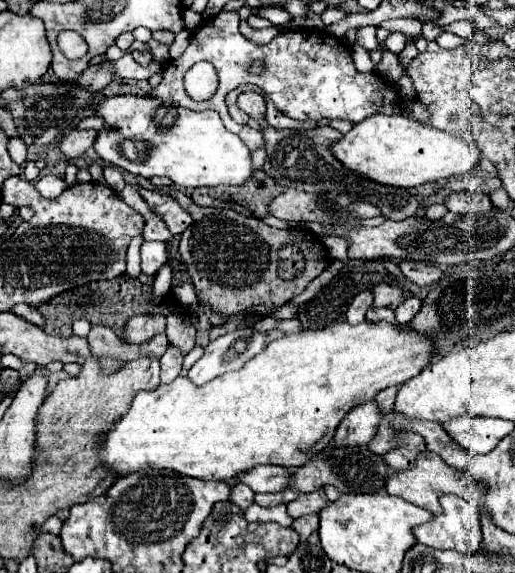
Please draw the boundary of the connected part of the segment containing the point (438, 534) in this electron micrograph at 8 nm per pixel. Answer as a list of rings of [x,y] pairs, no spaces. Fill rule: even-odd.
[[[443,495],[439,497],[443,513],[437,515],[433,521],[419,525],[413,529],[419,543],[429,545],[433,549],[455,549],[465,555],[473,555],[479,551],[481,545],[481,523],[479,523],[479,505],[465,501],[459,495]]]

